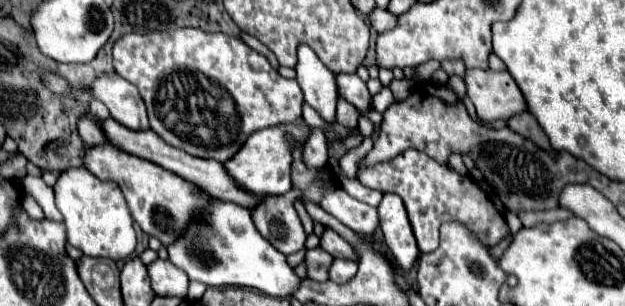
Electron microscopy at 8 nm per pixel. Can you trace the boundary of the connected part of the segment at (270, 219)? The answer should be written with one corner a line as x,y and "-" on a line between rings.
292,188
284,196
266,198
252,210
252,218
260,234
264,234
264,238
268,238
284,254
302,250
306,242
302,222
294,210
296,196
300,196
300,192

